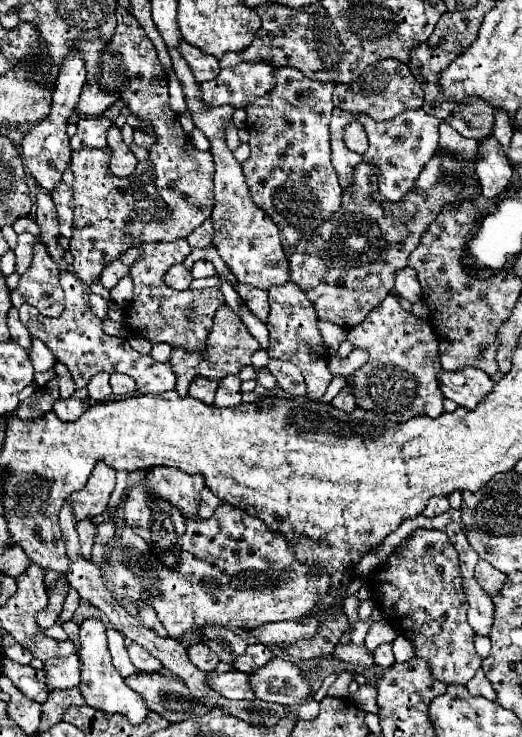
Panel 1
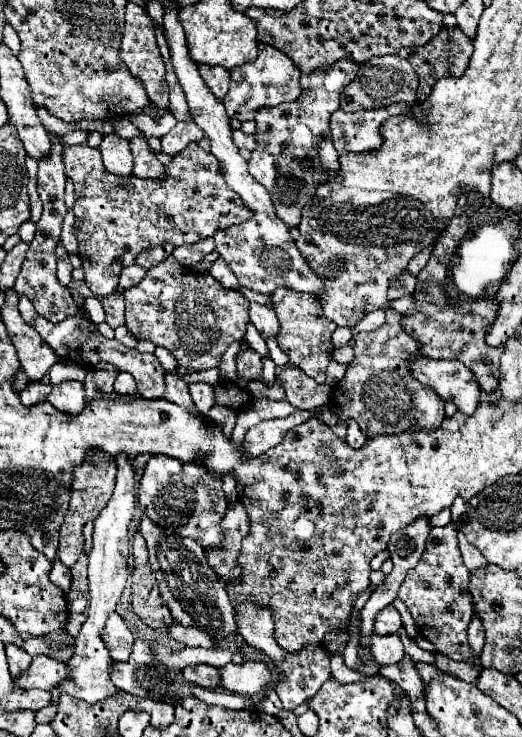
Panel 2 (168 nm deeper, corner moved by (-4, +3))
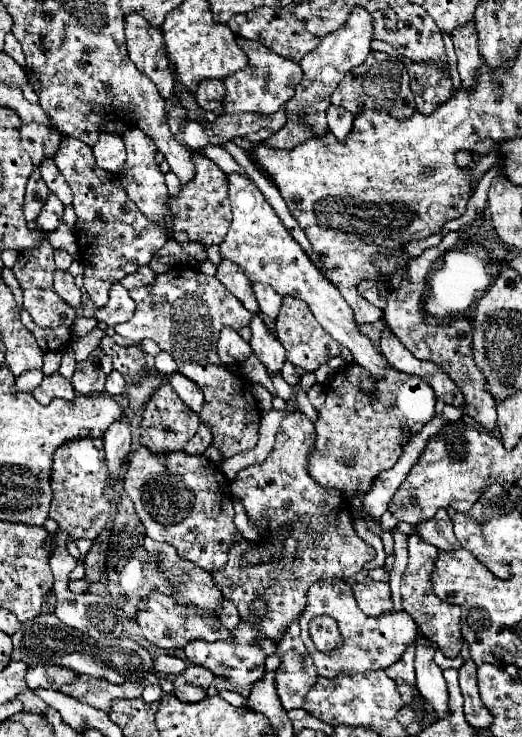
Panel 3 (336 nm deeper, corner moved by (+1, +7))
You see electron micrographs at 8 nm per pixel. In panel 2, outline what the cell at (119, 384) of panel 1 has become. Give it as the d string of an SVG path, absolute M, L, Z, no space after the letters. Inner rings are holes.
M119 372L117 380L115 380L115 392L119 394L135 394L137 392L137 382L131 374L127 372Z

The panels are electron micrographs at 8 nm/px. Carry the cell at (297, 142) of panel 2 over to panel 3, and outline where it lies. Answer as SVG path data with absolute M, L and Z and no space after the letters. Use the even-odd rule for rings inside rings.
M354 6L350 10L350 16L344 22L344 26L338 28L336 32L326 34L322 38L322 42L318 44L318 48L308 52L300 60L304 76L302 76L302 82L296 88L294 98L286 104L286 114L288 116L298 116L298 118L296 118L294 124L288 122L286 128L274 132L272 140L264 142L266 146L270 146L270 148L294 148L302 140L308 140L310 136L322 136L328 130L326 108L330 106L330 94L334 92L334 88L338 86L338 82L346 76L346 72L350 68L356 68L366 60L366 56L370 54L372 32L374 32L372 16L362 6Z

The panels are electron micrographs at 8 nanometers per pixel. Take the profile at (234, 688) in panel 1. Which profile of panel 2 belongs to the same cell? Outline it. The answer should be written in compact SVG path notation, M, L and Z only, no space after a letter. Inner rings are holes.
M197 666L197 668L185 668L183 676L187 682L193 682L197 686L209 688L209 690L217 690L219 688L219 668L213 666Z

